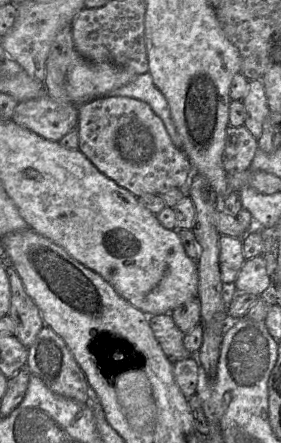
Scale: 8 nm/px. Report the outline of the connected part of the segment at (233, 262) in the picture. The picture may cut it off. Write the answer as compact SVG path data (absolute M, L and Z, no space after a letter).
M220 235L218 245L221 281L225 284L234 284L245 262L242 254L242 238Z

